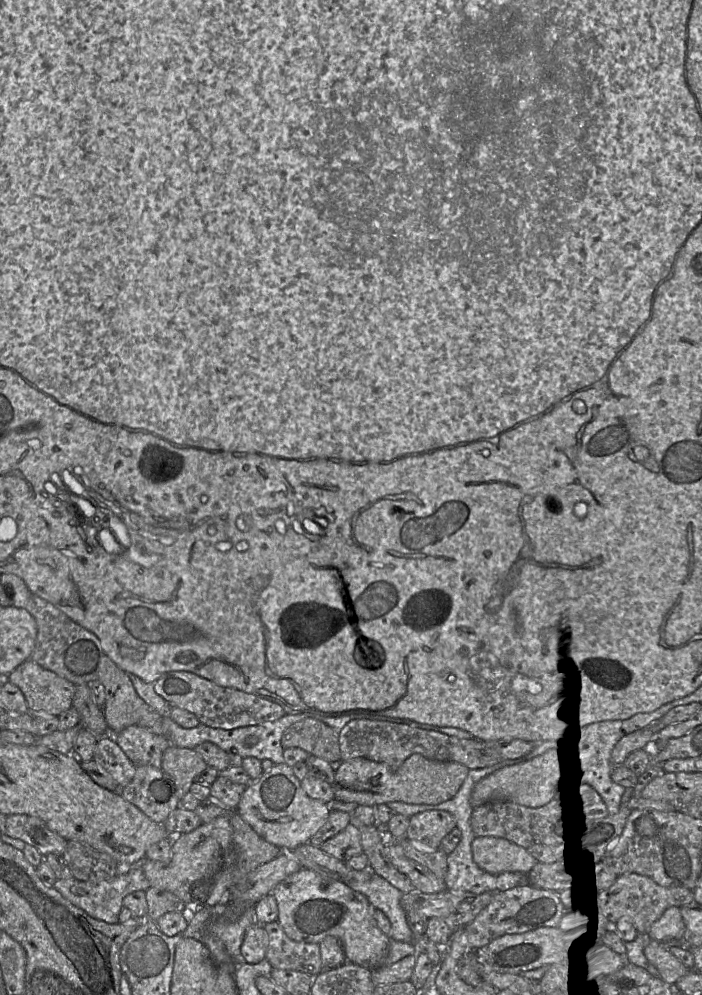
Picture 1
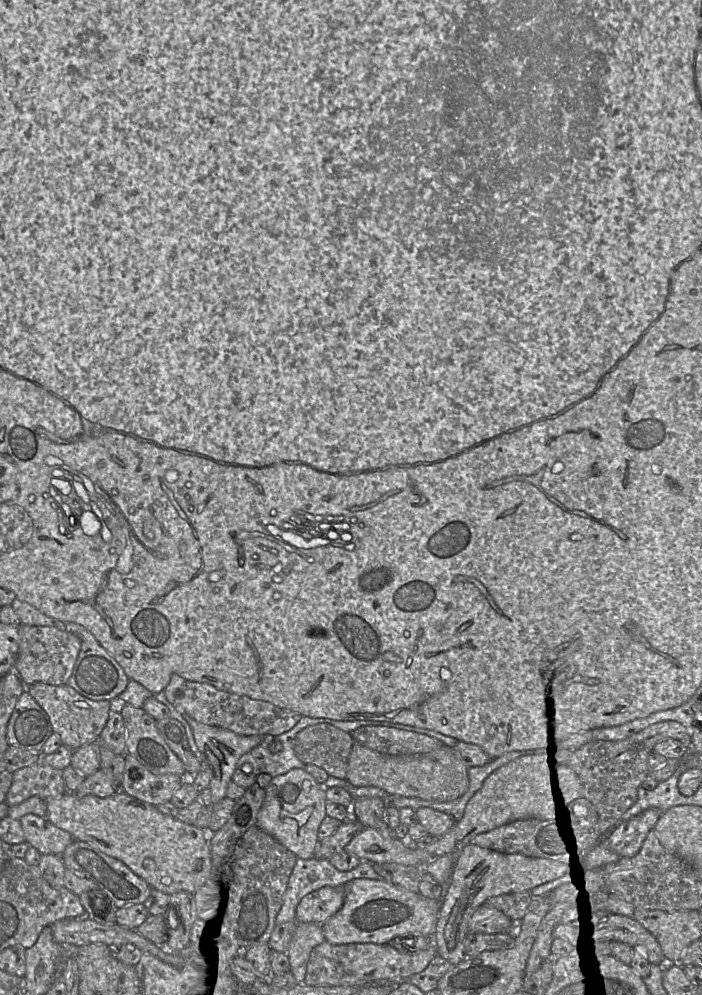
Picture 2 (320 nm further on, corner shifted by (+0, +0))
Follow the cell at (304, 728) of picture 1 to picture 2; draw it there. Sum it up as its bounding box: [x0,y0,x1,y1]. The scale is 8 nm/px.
[293,723,353,779]

